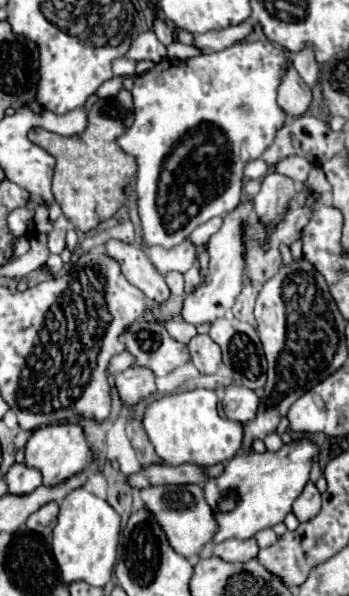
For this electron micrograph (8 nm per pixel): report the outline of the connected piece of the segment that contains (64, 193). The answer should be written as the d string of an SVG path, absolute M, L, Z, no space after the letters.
M122 90L116 98L108 98L108 100L98 100L90 112L88 112L88 126L82 134L76 136L58 136L52 134L44 128L34 128L28 132L28 140L34 142L36 146L44 148L48 154L52 154L56 158L56 168L54 168L54 180L52 180L52 194L56 198L56 202L60 204L64 216L74 224L76 230L80 232L90 232L94 230L100 222L108 220L110 216L116 214L116 210L124 204L124 186L134 178L136 172L136 160L126 154L120 146L118 146L118 136L122 136L134 122L134 106L132 106L132 96L130 92Z

